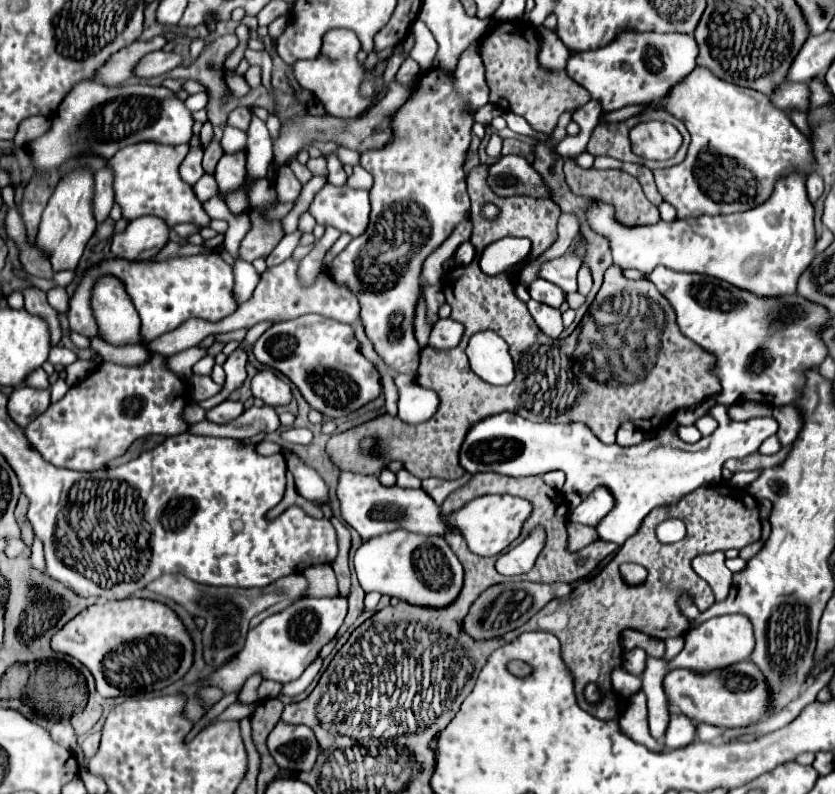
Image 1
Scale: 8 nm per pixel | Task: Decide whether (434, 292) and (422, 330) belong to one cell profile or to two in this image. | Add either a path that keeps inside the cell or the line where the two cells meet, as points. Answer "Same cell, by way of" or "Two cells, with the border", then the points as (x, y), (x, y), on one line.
Two cells, with the border (423, 290), (425, 292), (425, 300), (427, 303), (428, 321), (431, 324), (433, 324)

